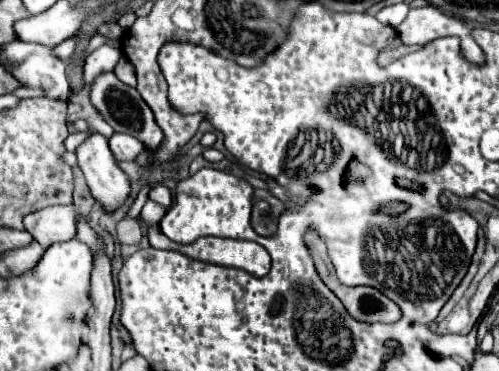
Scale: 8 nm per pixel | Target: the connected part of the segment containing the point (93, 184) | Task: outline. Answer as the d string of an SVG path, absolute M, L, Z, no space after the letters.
M89 130L89 136L75 152L93 198L99 200L109 212L119 208L131 188L127 174L117 166L107 146L107 138L95 130Z

